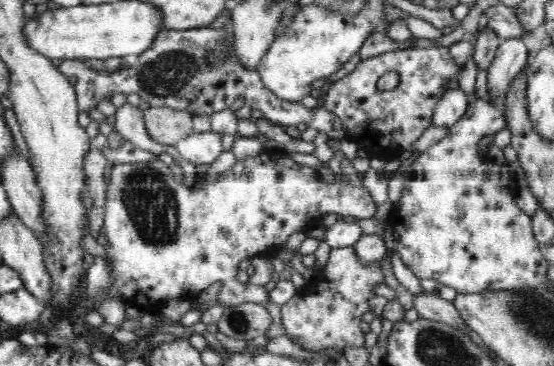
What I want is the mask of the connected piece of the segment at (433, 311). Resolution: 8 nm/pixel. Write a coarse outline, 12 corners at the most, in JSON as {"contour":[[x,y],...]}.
{"contour":[[426,291],[414,296],[419,317],[464,331],[453,302]]}

